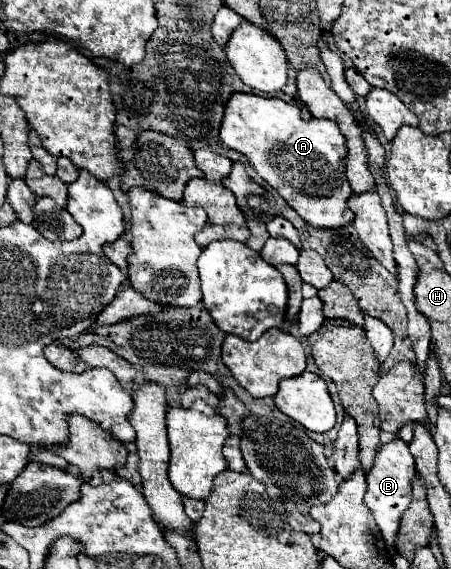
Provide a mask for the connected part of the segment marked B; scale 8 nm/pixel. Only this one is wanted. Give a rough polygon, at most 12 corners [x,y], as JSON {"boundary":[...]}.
{"boundary":[[400,437],[378,447],[364,503],[390,549],[412,501],[414,457]]}

